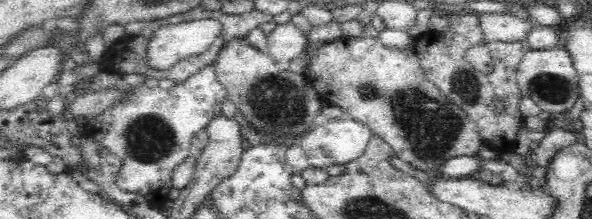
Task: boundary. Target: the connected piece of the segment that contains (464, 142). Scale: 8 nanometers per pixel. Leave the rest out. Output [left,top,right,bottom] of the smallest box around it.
[305,35,482,173]

